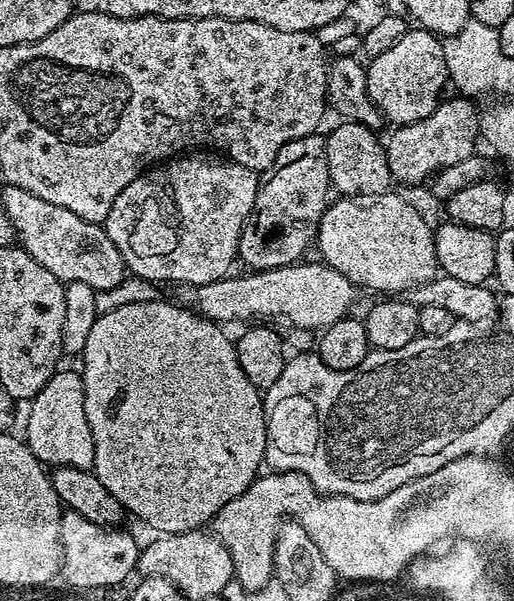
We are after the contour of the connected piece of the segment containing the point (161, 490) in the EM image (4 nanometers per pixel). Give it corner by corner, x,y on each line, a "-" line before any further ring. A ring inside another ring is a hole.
159,299
144,303
128,303
116,307
107,313
99,313
92,331
88,335
87,345
80,354
82,382
84,383
84,411
88,415
88,427
92,427
94,444
93,472
116,495
116,499
131,518
139,517
146,525
163,533
193,533
209,526
214,516
232,499
236,499
259,476
266,455
266,407
263,394
244,375
240,367
238,351
232,337
225,333
217,321
201,317
193,309
187,309
173,300

